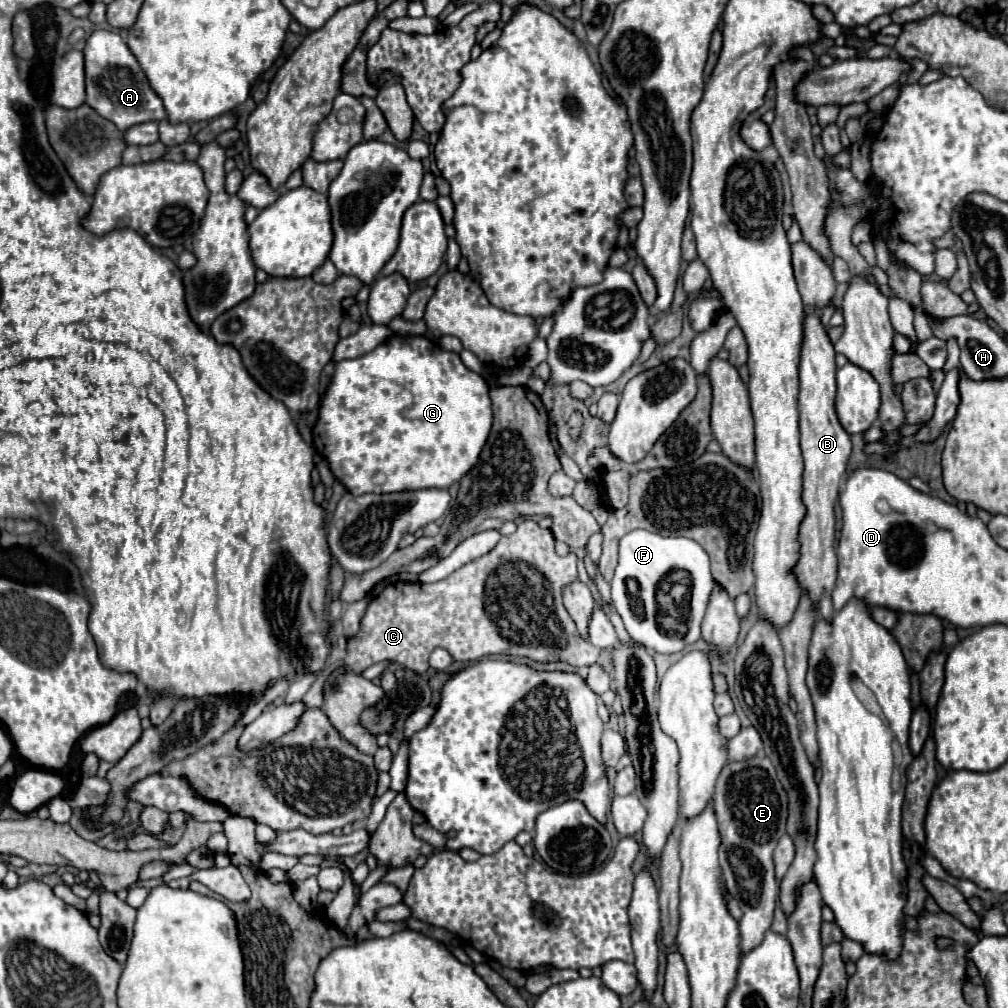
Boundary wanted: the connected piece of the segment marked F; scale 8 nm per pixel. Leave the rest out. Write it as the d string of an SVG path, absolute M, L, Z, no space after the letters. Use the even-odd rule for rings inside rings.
M633 530L621 538L619 564L611 580L611 600L629 636L645 648L673 654L697 642L713 588L715 580L709 570L709 554L695 540L645 530ZM669 576L671 586L665 582ZM635 598L641 600L643 608L635 606Z

